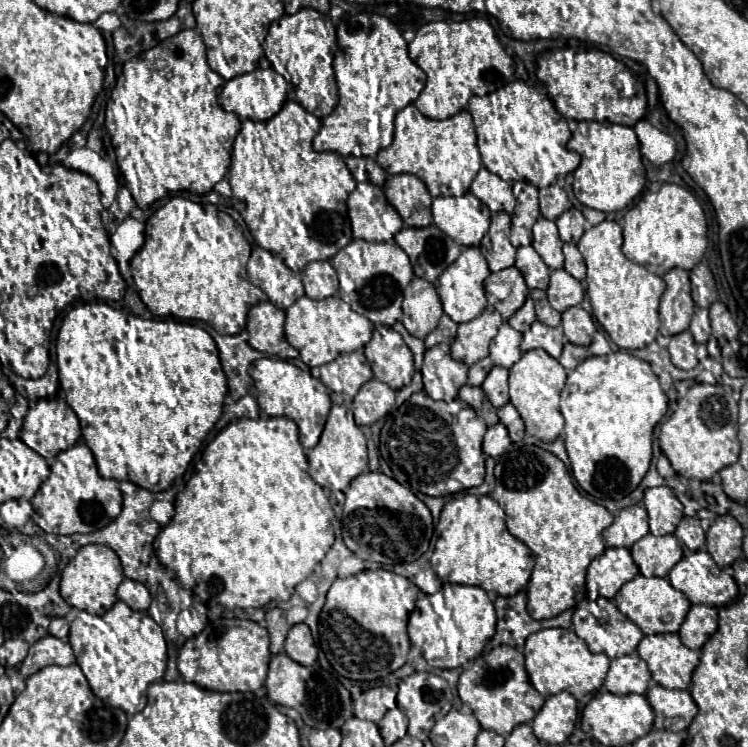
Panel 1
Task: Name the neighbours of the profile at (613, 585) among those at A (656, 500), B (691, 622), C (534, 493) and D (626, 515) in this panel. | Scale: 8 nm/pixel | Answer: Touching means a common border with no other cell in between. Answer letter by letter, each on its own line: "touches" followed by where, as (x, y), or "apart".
A: apart
B: apart
C: touches (586, 571)
D: touches (619, 546)

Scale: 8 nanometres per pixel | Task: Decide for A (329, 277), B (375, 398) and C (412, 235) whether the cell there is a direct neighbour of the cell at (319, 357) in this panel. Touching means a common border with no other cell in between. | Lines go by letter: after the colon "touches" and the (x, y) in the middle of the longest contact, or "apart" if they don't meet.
A: touches (319, 299)
B: apart
C: apart

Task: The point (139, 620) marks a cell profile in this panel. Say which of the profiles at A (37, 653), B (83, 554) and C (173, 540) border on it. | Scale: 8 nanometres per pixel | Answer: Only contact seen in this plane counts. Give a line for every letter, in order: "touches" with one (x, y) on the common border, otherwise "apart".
A: touches (72, 650)
B: touches (97, 614)
C: apart

